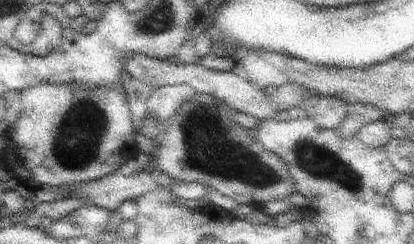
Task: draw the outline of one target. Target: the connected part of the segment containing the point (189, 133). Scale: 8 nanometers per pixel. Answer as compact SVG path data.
M196 92L191 101L181 103L177 113L165 123L165 129L162 129L160 145L156 151L155 163L158 169L167 174L172 181L197 182L205 187L213 187L237 204L247 204L255 209L261 210L263 203L269 201L289 201L296 190L287 165L275 153L271 153L259 141L255 141L253 135L249 135L248 129L237 124L232 118L235 113L236 110L221 103L215 95Z

